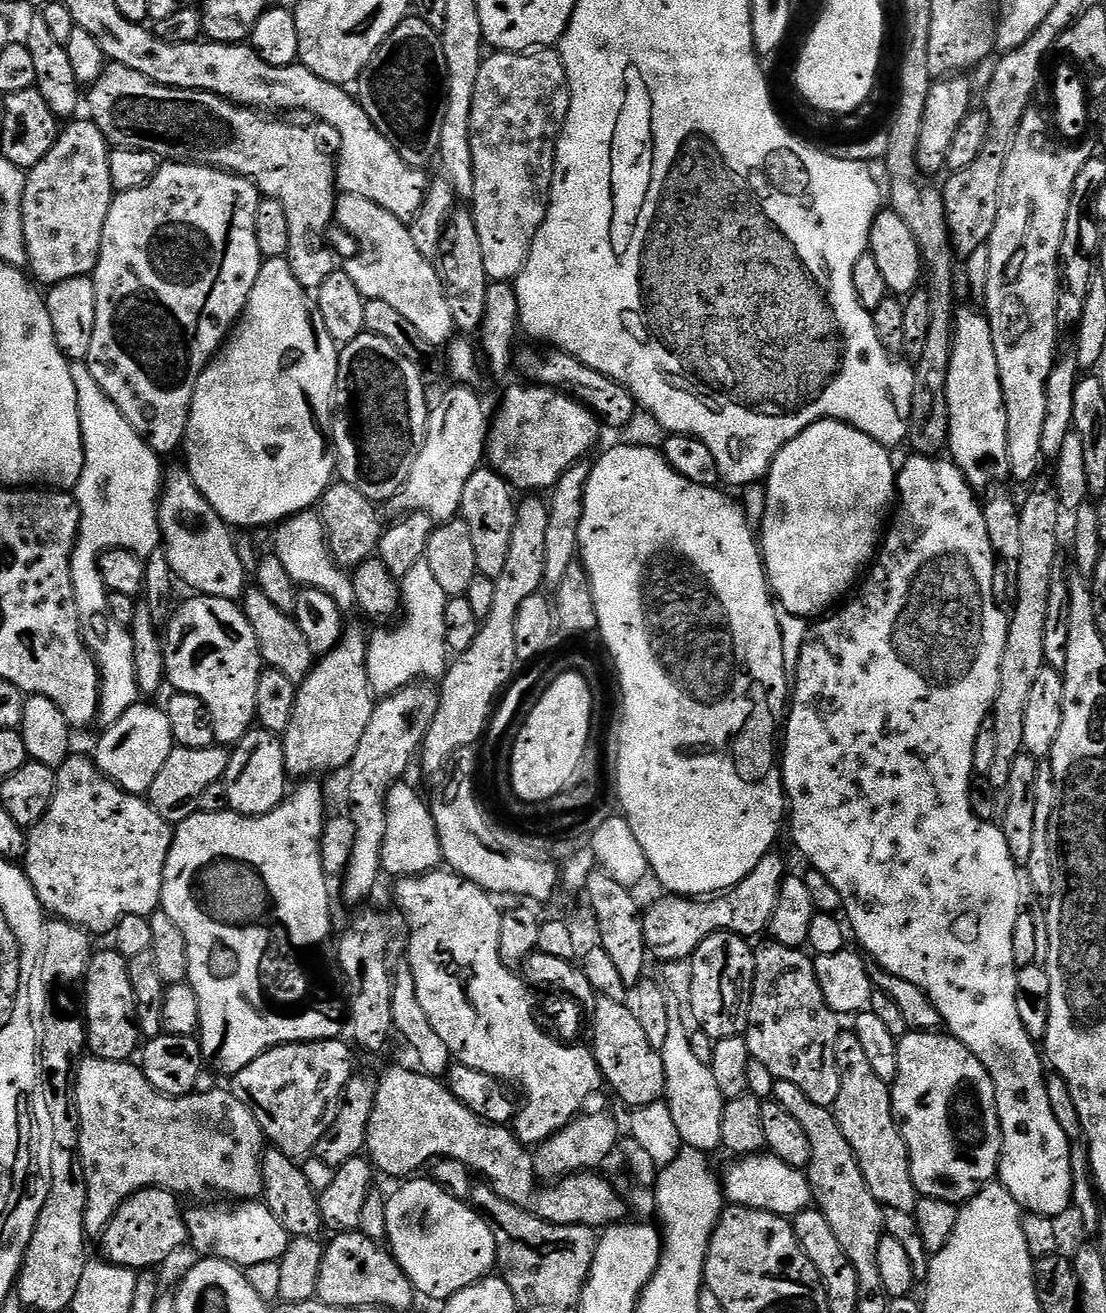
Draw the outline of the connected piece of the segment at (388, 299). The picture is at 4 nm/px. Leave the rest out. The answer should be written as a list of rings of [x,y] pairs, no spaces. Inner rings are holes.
[[[368,200],[364,208],[366,215],[360,210],[343,209],[334,218],[337,225],[345,228],[349,237],[360,236],[360,240],[364,240],[364,256],[360,256],[352,268],[342,268],[343,272],[354,278],[365,300],[377,300],[394,306],[394,310],[404,315],[418,334],[426,338],[426,342],[433,346],[447,345],[453,339],[454,325],[437,265],[421,254],[418,246],[414,246],[411,227],[405,221],[394,218],[390,210],[382,210],[382,206]]]

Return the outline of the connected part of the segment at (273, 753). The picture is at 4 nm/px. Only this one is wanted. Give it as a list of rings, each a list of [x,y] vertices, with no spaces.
[[[253,727],[231,749],[228,769],[222,782],[226,786],[228,808],[231,811],[241,816],[264,816],[273,812],[286,799],[289,791],[290,777],[286,770],[283,739],[265,728]]]

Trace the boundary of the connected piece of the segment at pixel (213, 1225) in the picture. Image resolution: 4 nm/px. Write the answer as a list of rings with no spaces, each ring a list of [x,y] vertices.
[[[240,1202],[236,1208],[196,1208],[187,1213],[188,1238],[200,1258],[225,1260],[241,1270],[258,1266],[258,1262],[279,1262],[286,1254],[288,1231],[274,1218],[274,1214],[263,1202]]]

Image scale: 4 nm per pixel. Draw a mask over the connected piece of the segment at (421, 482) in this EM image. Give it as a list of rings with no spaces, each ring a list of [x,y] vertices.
[[[452,386],[437,404],[435,401],[428,413],[428,433],[414,462],[414,470],[410,470],[403,492],[394,500],[401,513],[426,512],[436,522],[460,516],[462,490],[466,490],[470,474],[474,474],[485,459],[490,431],[489,417],[484,417],[484,404],[476,397],[476,390],[472,386]]]

